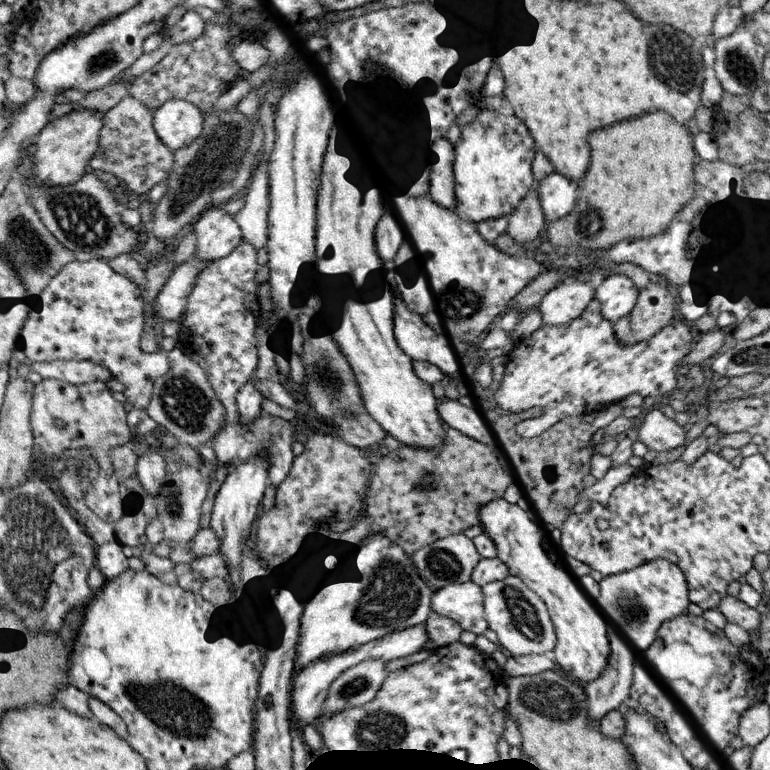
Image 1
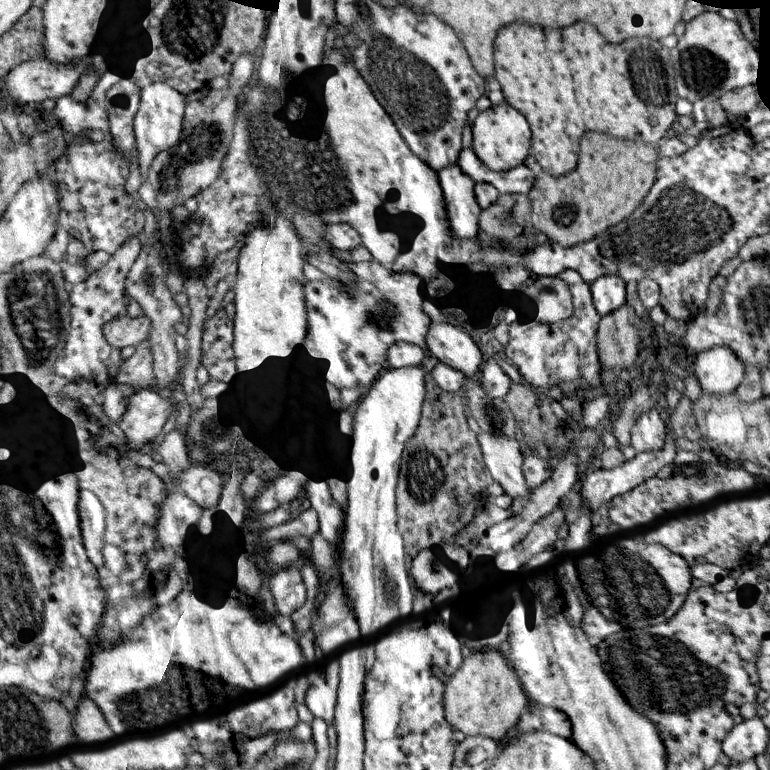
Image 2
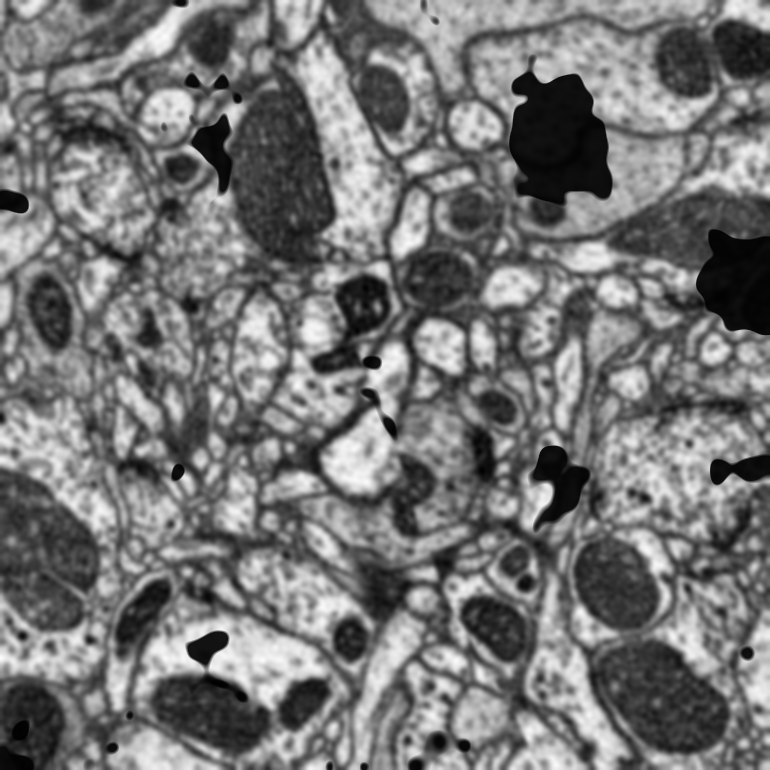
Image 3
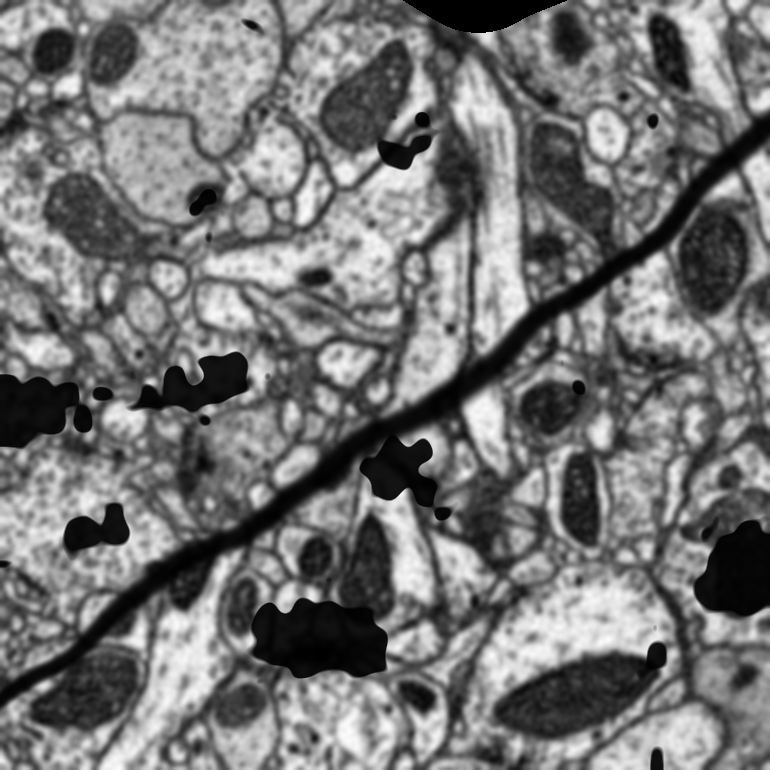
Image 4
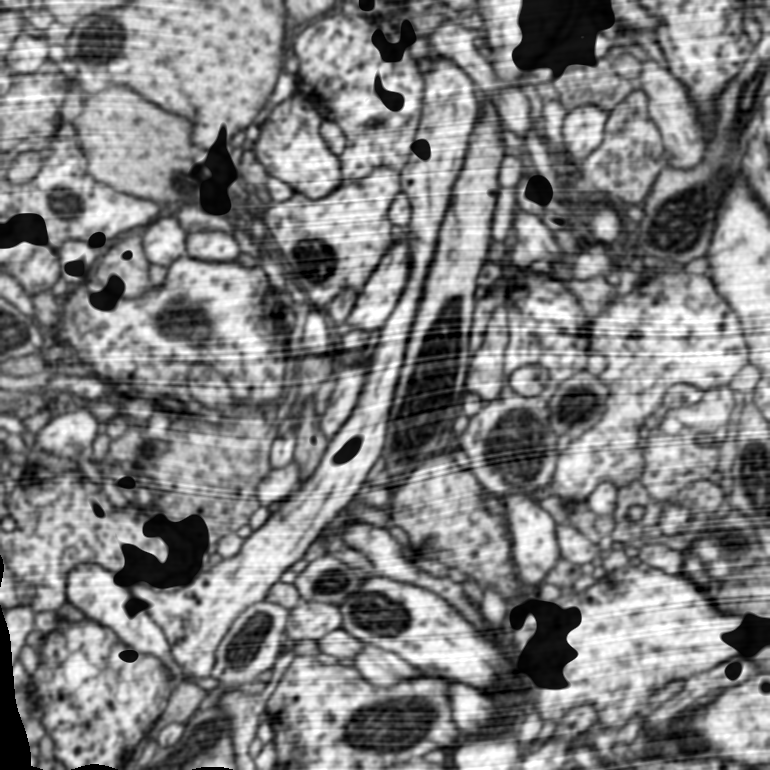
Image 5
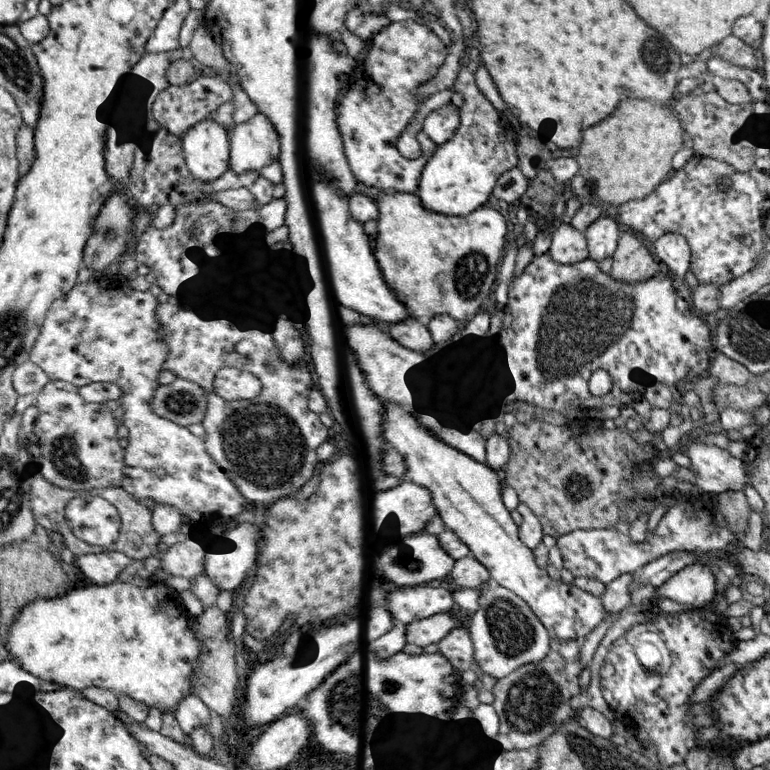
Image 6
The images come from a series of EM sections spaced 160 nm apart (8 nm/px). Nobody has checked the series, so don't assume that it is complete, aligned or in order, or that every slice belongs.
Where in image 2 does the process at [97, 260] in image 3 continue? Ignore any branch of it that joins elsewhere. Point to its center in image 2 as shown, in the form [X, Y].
[97, 301]

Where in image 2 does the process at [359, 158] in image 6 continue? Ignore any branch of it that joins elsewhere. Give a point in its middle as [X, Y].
[417, 67]

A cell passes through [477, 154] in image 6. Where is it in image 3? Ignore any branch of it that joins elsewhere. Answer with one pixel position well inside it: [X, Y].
[474, 127]

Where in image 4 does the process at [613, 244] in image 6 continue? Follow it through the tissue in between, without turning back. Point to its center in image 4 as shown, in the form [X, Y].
[170, 277]

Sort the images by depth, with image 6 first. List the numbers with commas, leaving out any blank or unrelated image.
6, 5, 1, 4, 2, 3

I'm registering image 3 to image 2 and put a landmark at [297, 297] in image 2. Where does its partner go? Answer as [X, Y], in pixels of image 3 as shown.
[289, 341]

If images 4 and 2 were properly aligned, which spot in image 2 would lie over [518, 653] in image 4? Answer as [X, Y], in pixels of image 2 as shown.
[249, 663]

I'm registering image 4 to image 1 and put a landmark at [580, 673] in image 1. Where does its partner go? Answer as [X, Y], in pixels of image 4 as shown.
[197, 689]

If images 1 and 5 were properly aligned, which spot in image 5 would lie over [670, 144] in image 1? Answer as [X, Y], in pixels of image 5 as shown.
[105, 123]

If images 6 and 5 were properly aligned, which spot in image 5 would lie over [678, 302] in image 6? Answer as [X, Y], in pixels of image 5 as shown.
[65, 300]

